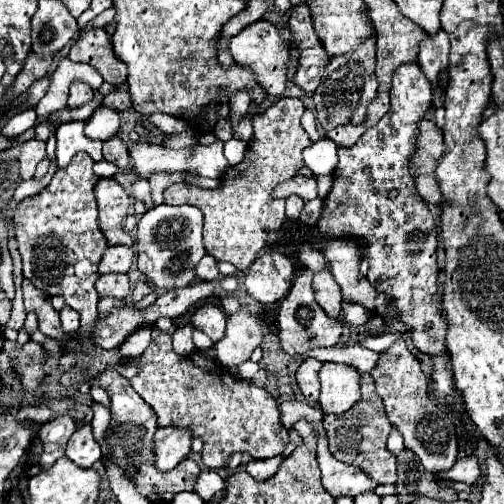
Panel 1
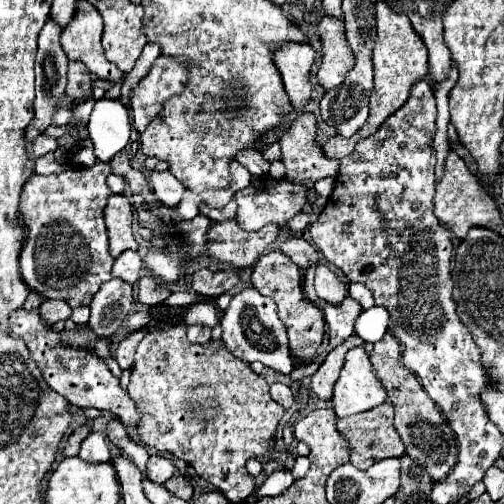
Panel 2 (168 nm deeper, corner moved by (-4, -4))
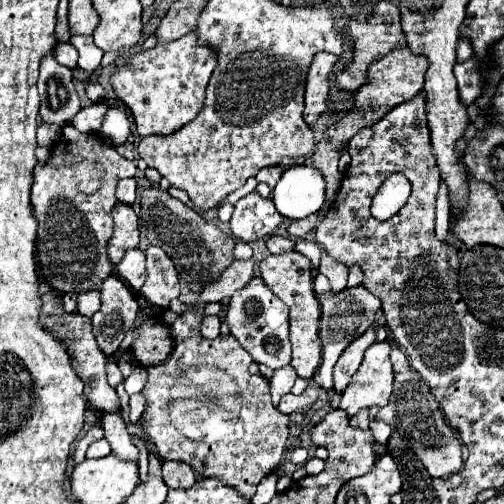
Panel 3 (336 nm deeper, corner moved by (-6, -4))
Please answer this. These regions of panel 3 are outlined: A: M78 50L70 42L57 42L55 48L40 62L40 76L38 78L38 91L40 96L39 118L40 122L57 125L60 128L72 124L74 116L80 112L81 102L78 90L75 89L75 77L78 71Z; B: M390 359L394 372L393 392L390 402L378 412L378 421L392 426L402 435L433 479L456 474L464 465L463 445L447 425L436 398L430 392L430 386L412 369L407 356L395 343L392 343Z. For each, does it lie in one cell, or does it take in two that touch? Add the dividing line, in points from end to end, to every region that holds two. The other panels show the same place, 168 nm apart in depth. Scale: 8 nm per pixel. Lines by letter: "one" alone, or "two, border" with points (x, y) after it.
A: two, border (52, 51), (54, 57), (61, 64), (75, 71)
B: one

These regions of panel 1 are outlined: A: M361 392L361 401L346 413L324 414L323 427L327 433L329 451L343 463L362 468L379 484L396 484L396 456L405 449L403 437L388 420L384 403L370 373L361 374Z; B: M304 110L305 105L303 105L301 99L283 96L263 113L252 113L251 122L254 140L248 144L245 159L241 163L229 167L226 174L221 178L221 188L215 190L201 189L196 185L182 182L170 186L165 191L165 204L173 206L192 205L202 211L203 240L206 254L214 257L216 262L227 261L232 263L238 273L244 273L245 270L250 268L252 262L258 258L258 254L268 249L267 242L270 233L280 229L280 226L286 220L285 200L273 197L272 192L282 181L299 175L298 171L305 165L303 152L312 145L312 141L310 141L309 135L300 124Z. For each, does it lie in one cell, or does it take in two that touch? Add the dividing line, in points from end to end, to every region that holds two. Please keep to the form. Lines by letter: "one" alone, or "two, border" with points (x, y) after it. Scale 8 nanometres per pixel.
A: two, border (392, 427), (386, 439), (386, 447), (395, 456)
B: one

